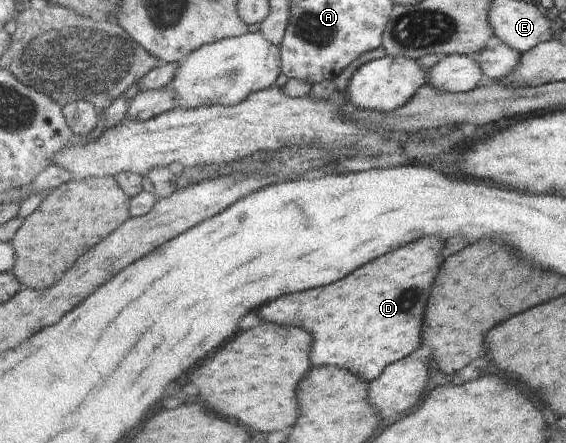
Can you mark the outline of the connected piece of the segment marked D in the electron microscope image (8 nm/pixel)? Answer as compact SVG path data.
M426 237L356 269L334 285L266 303L258 309L258 315L264 321L308 329L314 337L314 367L336 365L366 381L374 381L388 365L408 357L423 343L424 337L420 339L422 315L428 291L444 261L440 251L440 239Z

